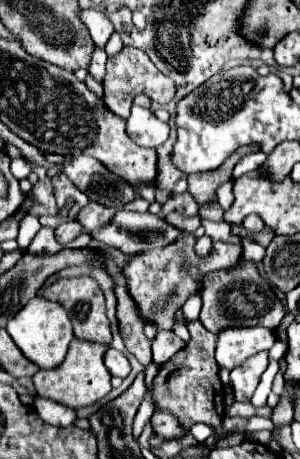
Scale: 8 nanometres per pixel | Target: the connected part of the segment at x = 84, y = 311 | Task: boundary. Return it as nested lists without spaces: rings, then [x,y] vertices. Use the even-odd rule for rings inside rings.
[[[74,277],[74,279],[60,279],[52,283],[50,287],[44,289],[44,297],[48,301],[60,303],[74,325],[74,335],[84,341],[94,341],[94,343],[104,343],[110,345],[112,335],[110,335],[110,323],[106,319],[106,305],[104,305],[104,295],[98,287],[98,283],[90,277]]]

